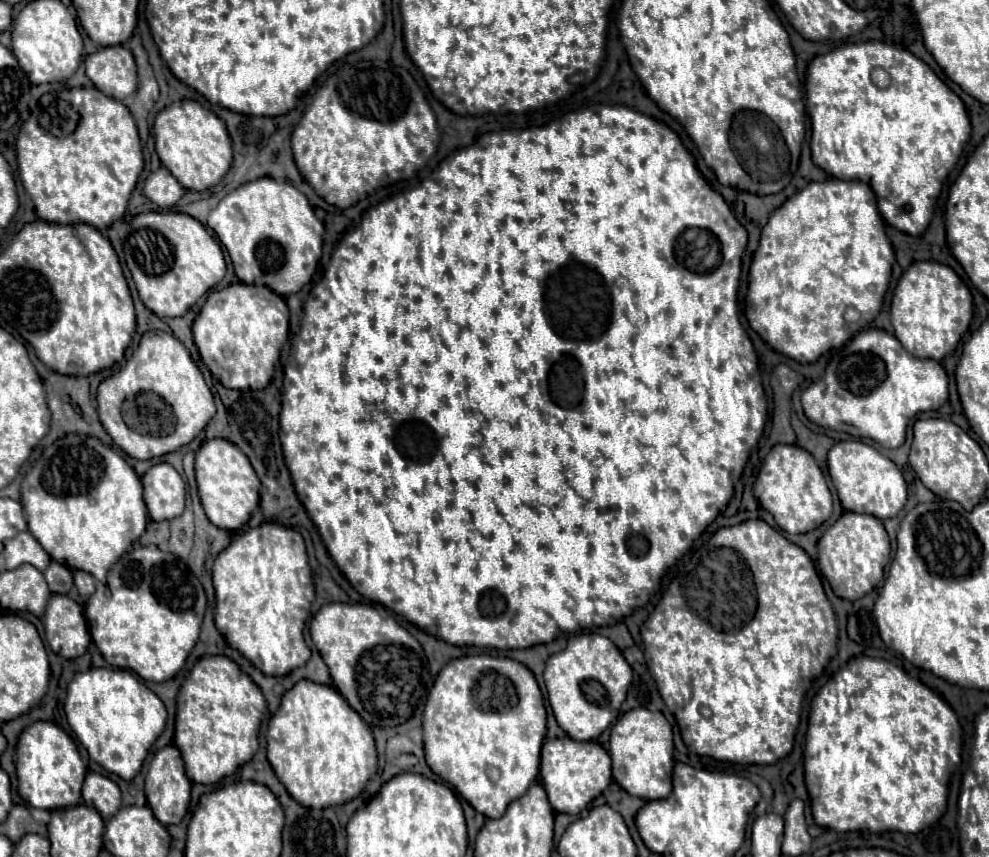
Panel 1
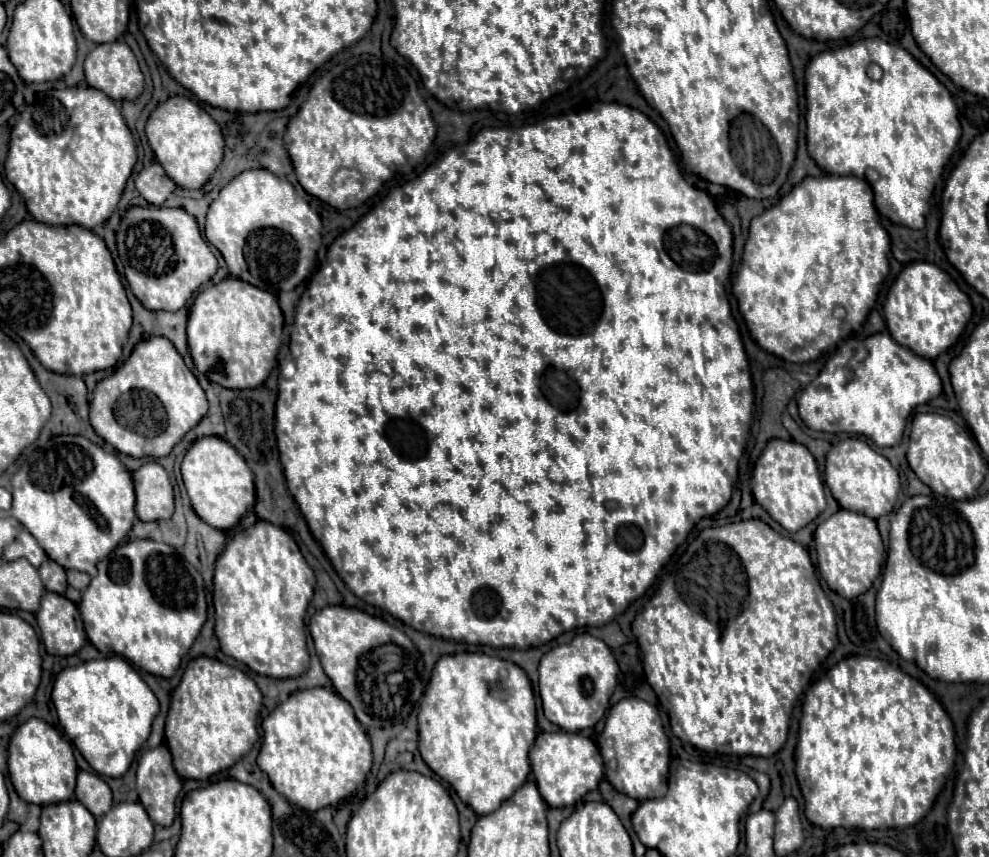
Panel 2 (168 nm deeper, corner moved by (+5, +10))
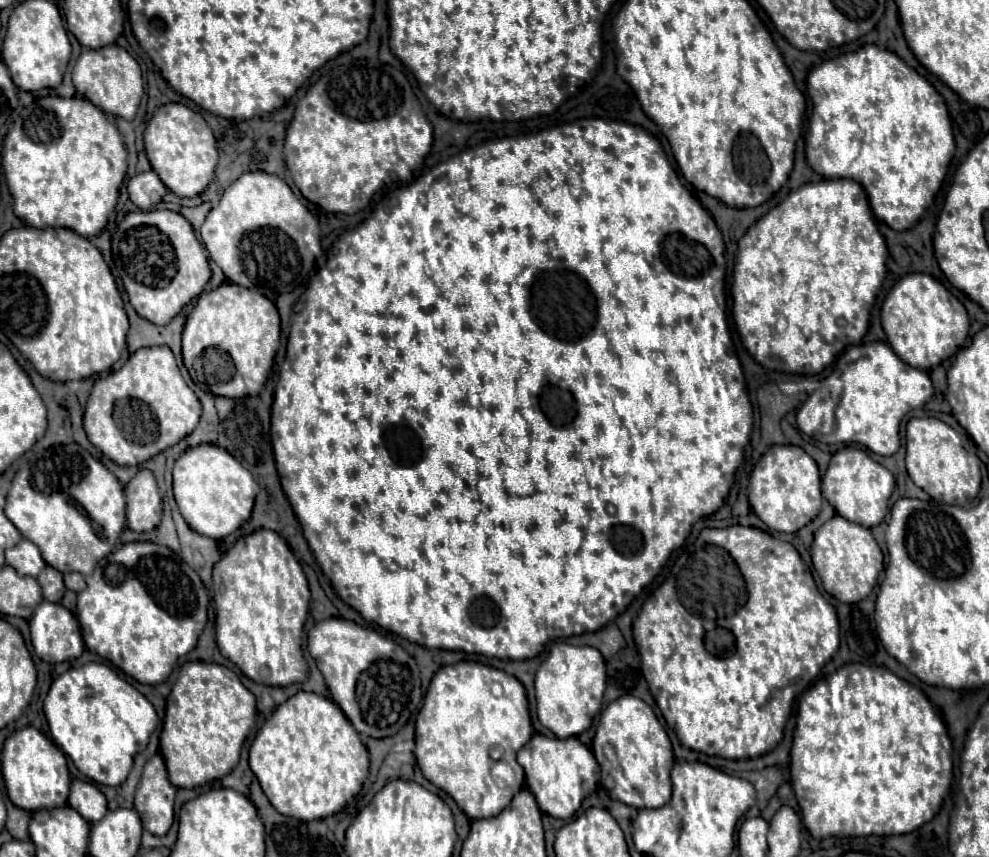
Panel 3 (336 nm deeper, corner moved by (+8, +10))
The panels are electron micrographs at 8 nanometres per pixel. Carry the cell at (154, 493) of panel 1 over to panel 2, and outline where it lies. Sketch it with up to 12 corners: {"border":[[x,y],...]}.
{"border":[[155,461],[133,471],[141,521],[169,519],[173,485]]}

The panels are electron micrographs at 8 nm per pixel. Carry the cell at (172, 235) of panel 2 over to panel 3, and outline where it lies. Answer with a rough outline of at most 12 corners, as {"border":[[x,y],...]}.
{"border":[[128,213],[112,257],[132,307],[168,325],[212,277],[192,225]]}

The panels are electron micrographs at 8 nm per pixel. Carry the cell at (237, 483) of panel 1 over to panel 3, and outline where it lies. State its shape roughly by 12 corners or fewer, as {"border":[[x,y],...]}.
{"border":[[218,445],[174,463],[194,531],[224,539],[250,519],[258,485]]}

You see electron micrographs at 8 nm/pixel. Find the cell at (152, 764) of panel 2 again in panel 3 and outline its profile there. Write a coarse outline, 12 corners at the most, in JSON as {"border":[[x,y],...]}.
{"border":[[160,755],[146,761],[134,809],[160,837],[174,823],[176,789]]}

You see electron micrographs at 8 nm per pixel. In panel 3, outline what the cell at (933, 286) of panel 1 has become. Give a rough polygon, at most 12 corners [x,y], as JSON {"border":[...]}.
{"border":[[904,275],[882,303],[894,353],[930,371],[968,337],[964,305]]}

